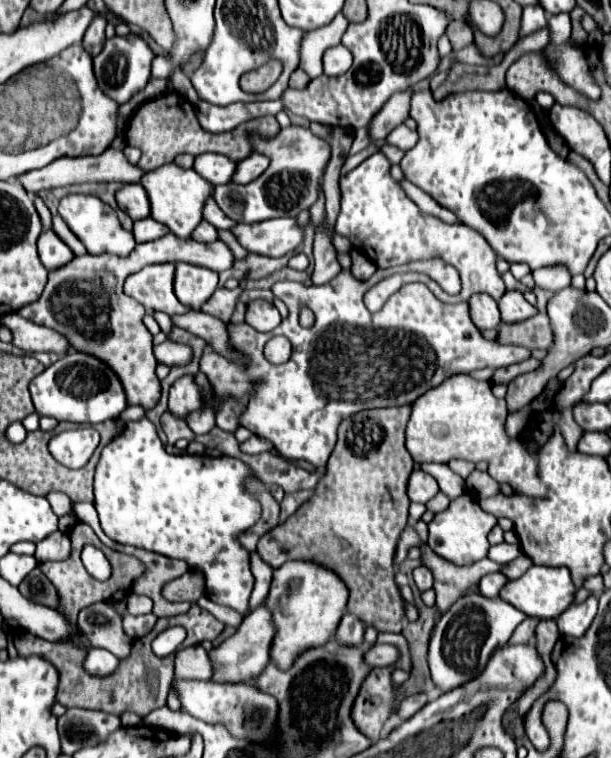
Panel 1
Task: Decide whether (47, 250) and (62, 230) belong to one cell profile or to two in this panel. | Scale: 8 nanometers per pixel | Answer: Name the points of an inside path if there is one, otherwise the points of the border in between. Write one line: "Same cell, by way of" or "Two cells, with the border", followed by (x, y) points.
Two cells, with the border (52, 229), (71, 249), (75, 250), (76, 254)

